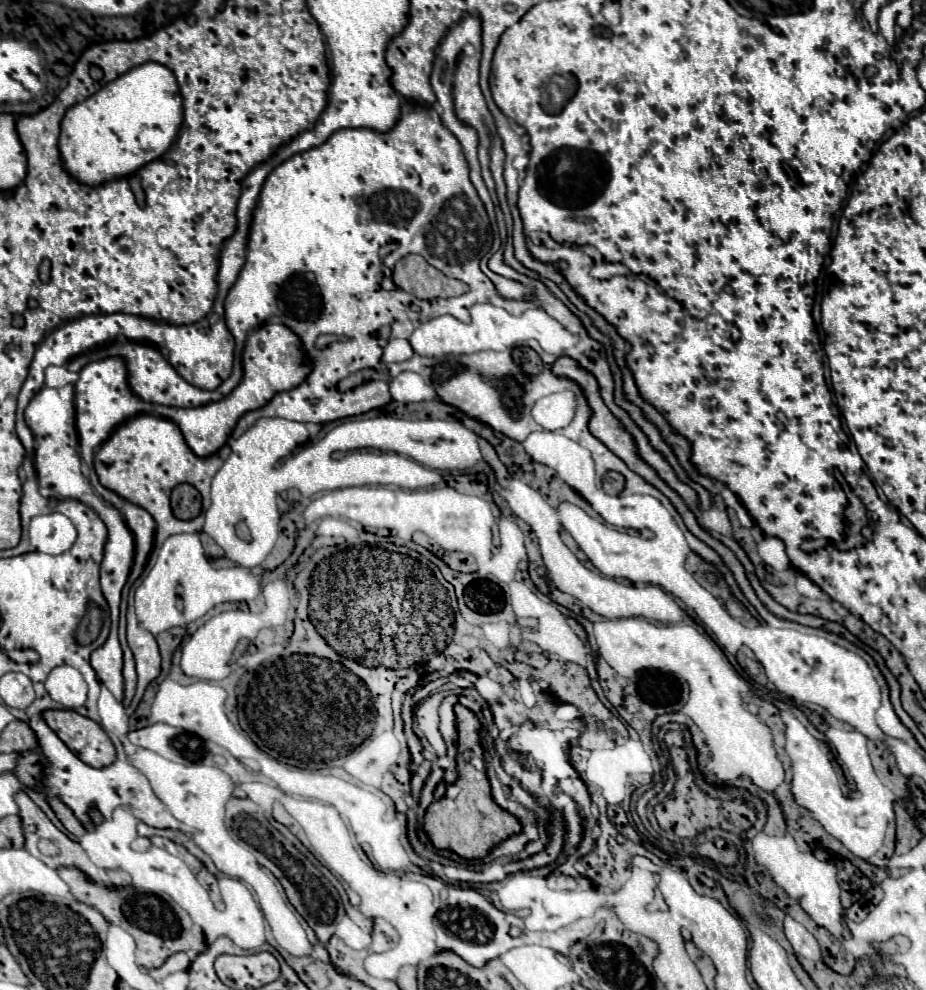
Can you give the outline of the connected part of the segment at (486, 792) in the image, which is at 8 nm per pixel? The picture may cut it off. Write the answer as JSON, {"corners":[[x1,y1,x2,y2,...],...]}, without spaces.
{"corners":[[462,704,454,706,456,712,456,724,458,724,458,786,462,792,456,800,438,800,428,806,424,816,424,832,428,834,430,842,438,850,452,850,464,860,476,860,484,858,494,846,498,846,502,840,506,840,512,834,518,834,522,830,516,816,502,810,492,794,490,794,490,782,486,778,486,766,484,766,484,752,480,746,480,722,478,718,464,708]]}

